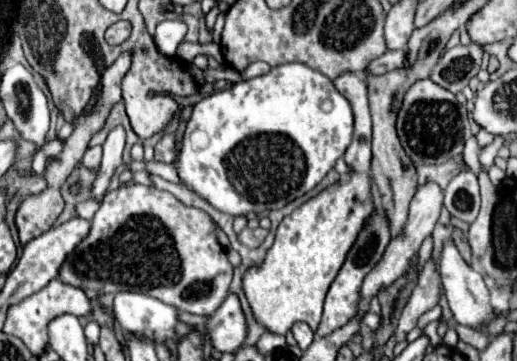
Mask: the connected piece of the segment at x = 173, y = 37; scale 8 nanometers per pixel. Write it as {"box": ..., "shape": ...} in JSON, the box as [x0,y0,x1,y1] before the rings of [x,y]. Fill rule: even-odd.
{"box":[154,18,186,58],"shape":[[[168,18],[158,24],[154,42],[156,42],[160,54],[172,58],[176,54],[178,44],[184,40],[184,36],[186,36],[186,24],[180,18]]]}

